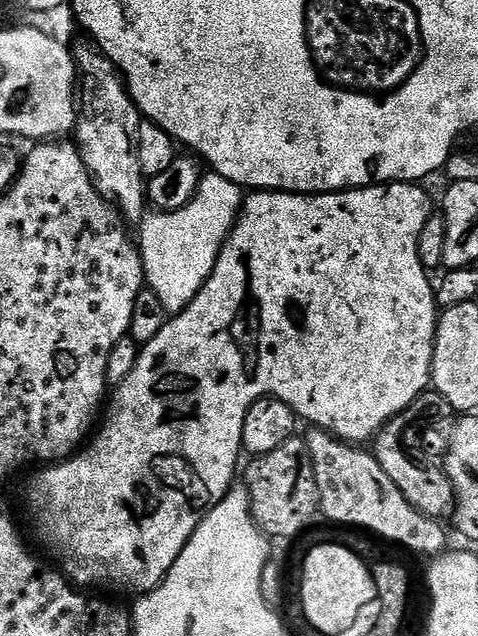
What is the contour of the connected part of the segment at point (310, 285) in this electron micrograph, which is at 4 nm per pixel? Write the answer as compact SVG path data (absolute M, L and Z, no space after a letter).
M377 183L375 187L356 187L349 191L328 191L325 195L297 195L291 191L254 191L247 194L242 201L242 212L238 214L238 220L234 222L234 228L230 230L230 236L227 237L226 243L220 249L220 257L216 261L216 265L212 269L210 276L204 281L204 285L200 289L200 293L196 293L196 297L190 302L183 311L177 312L173 317L167 318L164 329L160 329L160 333L156 333L156 337L152 337L152 341L141 344L138 352L138 360L132 373L128 374L126 380L116 387L112 398L109 400L108 406L105 408L104 414L100 419L100 426L93 432L92 438L77 453L68 459L63 459L53 465L46 465L41 468L39 475L34 475L30 479L30 484L26 487L26 511L34 518L34 531L38 534L38 539L54 554L57 566L63 575L70 580L73 586L79 589L90 589L86 587L115 587L118 591L138 591L137 593L145 593L152 591L154 588L162 584L168 572L172 569L172 565L176 561L176 557L180 557L180 553L184 549L186 542L192 537L192 533L196 533L196 529L200 525L200 521L207 515L223 497L235 486L234 470L238 467L238 455L243 454L242 449L242 426L244 425L244 417L248 413L248 409L256 402L267 397L277 397L280 401L284 401L294 410L295 416L299 420L307 419L309 426L321 431L327 431L337 436L338 439L345 440L346 443L355 445L366 445L373 440L374 436L381 431L385 423L395 419L396 416L409 412L412 404L417 399L423 398L431 386L430 370L432 369L432 357L434 356L434 334L438 328L438 317L440 308L437 298L430 297L427 303L422 303L422 291L414 283L406 283L410 279L410 275L406 271L423 270L420 261L420 232L424 229L424 221L428 221L428 217L432 213L430 207L430 199L426 196L425 186L418 183Z

